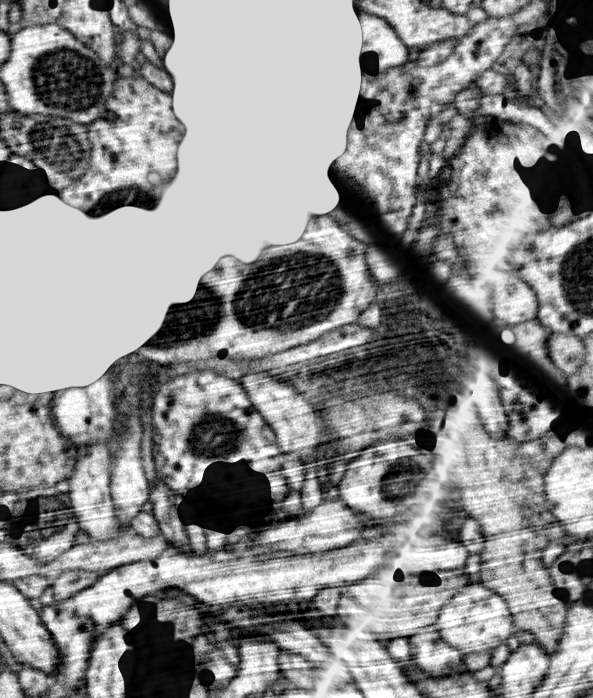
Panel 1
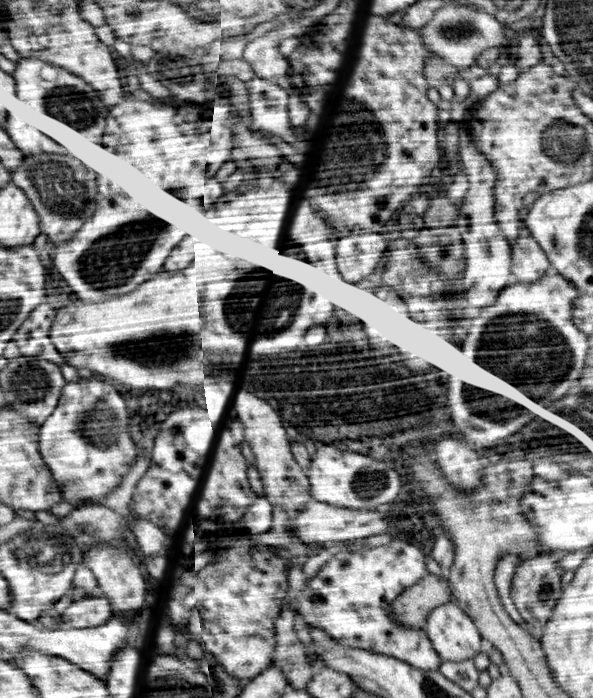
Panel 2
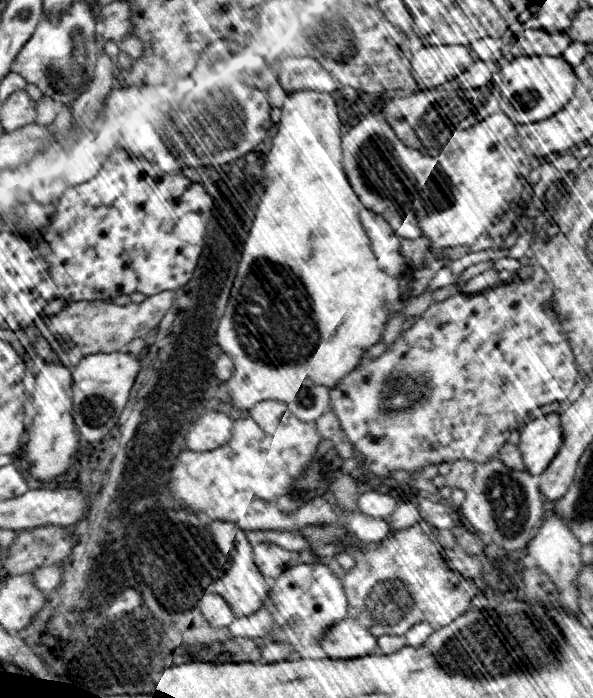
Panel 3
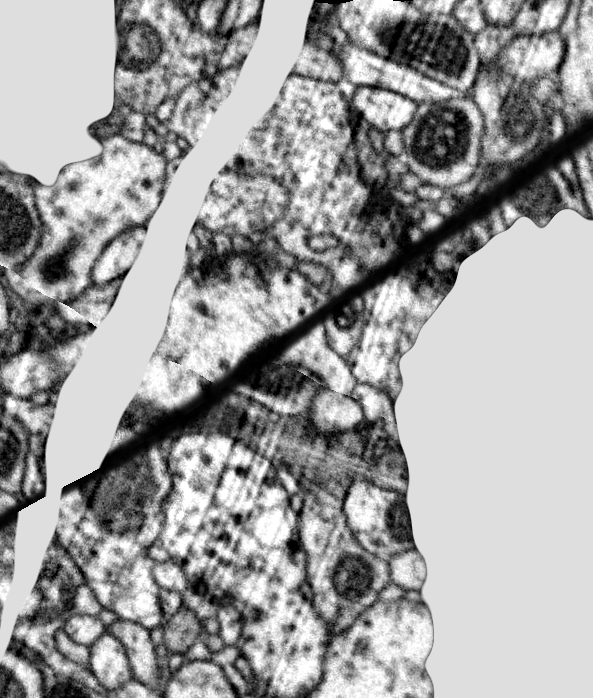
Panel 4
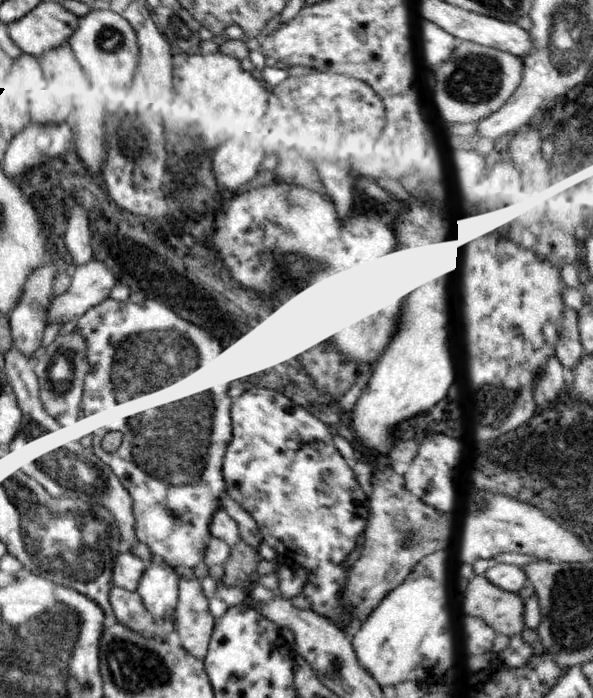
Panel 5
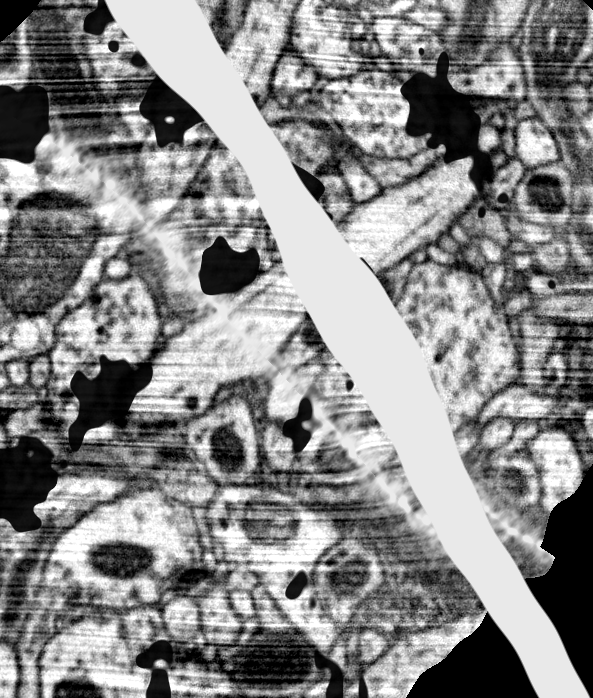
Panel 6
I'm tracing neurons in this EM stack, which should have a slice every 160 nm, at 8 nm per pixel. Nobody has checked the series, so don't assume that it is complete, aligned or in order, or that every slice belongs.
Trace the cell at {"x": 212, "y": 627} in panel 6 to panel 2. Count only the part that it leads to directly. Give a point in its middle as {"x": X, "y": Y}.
{"x": 411, "y": 610}

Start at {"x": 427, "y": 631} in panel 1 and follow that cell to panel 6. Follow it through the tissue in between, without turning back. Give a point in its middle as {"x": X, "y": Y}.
{"x": 128, "y": 553}

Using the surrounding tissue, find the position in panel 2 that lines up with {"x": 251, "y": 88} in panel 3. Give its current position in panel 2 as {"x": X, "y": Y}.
{"x": 58, "y": 391}

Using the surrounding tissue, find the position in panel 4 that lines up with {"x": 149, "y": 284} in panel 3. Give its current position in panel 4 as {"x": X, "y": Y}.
{"x": 267, "y": 489}

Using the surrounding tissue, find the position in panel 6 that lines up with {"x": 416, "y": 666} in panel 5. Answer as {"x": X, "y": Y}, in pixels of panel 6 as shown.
{"x": 80, "y": 583}

